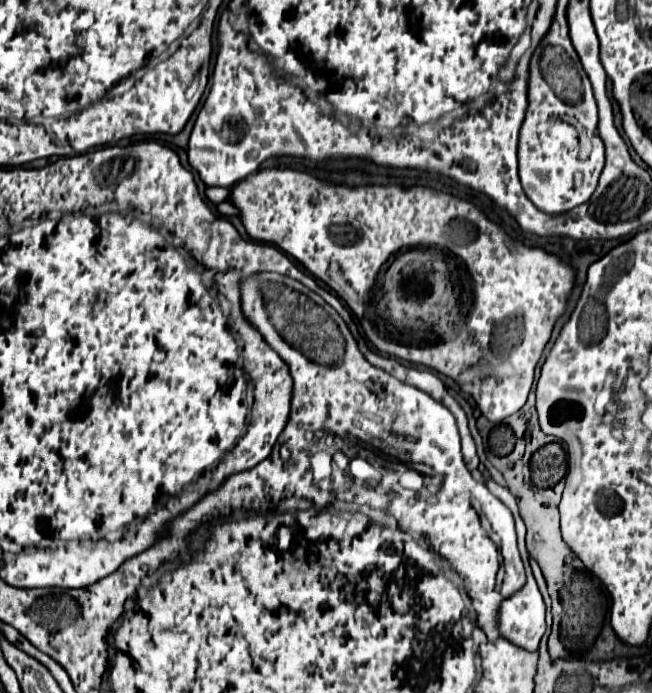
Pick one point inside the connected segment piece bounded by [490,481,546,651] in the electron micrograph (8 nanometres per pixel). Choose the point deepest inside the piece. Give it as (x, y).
(521, 617)

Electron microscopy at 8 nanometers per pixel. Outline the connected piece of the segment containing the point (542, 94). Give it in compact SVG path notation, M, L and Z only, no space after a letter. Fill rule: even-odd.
M532 59L532 63L530 63L530 79L528 79L528 109L526 109L524 123L520 127L518 163L520 163L520 181L522 181L522 187L524 187L524 193L544 213L566 213L566 211L586 203L590 199L590 195L594 193L598 177L600 177L602 167L604 167L604 143L598 137L596 125L598 125L598 109L596 109L596 101L594 101L592 87L588 85L588 81L582 87L582 99L578 103L566 103L560 97L556 97L552 87L544 81L544 77L540 73L540 67L538 67L538 61ZM574 121L580 123L582 127L586 127L586 135L588 135L588 139L592 143L592 151L590 151L588 159L584 159L584 161L578 159L580 141L578 141L578 131L574 127L576 125ZM578 171L584 173L584 183L582 185L574 183L574 173L578 173Z

